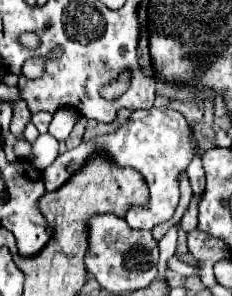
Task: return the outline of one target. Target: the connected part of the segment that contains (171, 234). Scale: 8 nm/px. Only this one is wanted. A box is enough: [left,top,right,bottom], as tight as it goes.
[157,225,178,280]

